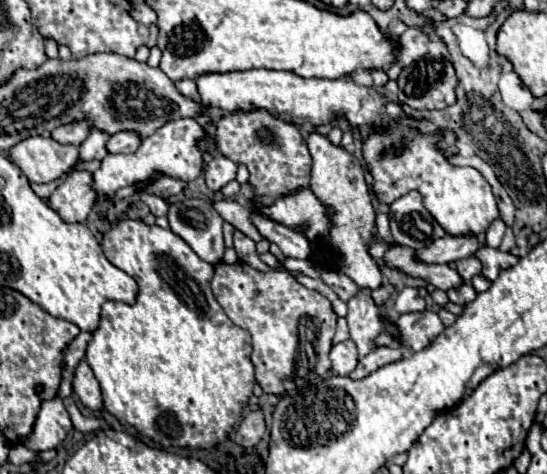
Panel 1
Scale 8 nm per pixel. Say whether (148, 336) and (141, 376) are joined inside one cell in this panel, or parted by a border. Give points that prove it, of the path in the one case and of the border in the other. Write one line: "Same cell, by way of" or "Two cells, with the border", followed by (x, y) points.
Same cell, by way of (142, 356)

